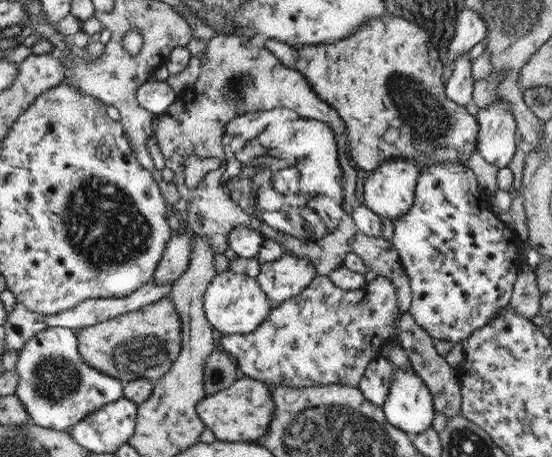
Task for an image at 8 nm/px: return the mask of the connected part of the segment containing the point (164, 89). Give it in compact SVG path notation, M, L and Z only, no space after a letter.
M145 81L135 88L135 101L154 115L167 109L169 104L175 104L177 92L173 91L167 81Z

